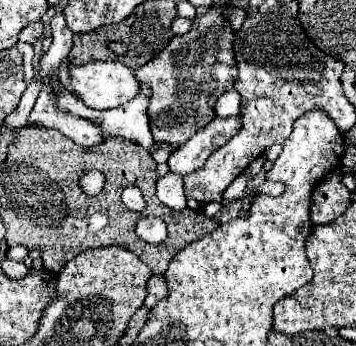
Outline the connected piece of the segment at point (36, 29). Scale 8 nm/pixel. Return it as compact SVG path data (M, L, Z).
M36 21L36 23L30 23L28 27L24 27L24 29L20 31L20 39L18 39L18 41L34 45L34 43L36 43L36 41L42 37L42 29L44 29L44 25L42 25L40 21Z

